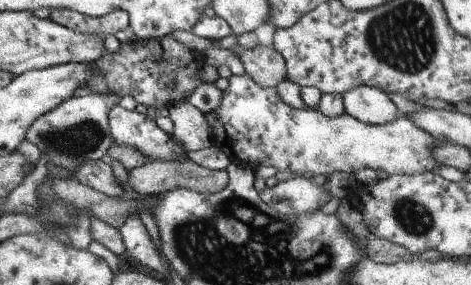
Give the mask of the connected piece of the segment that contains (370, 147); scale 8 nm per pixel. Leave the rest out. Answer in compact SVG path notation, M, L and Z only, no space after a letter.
M247 74L233 75L228 80L228 89L222 91L221 107L205 115L212 129L214 145L221 148L232 162L249 165L253 170L259 165L271 165L279 171L291 171L297 175L314 176L323 173L328 176L335 172L356 172L370 167L375 171L387 171L391 175L421 175L433 172L438 167L432 148L447 143L430 136L411 118L397 118L394 122L381 125L366 124L347 113L330 118L318 109L295 109L283 103L276 88L261 87Z

